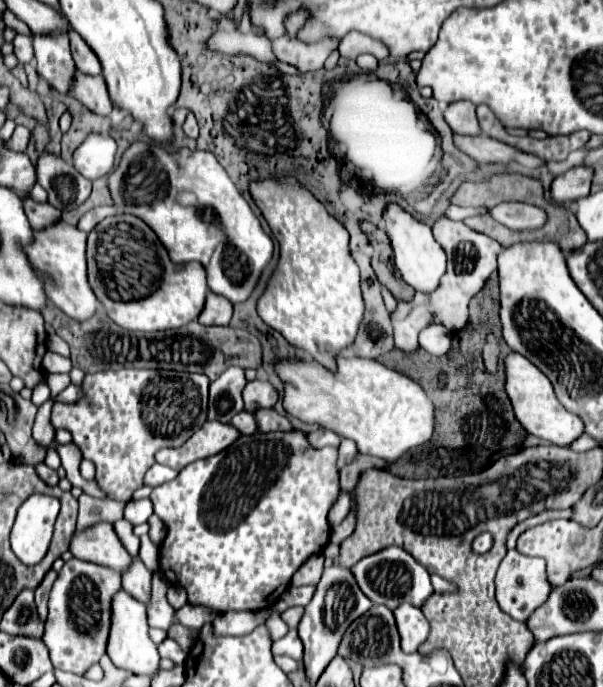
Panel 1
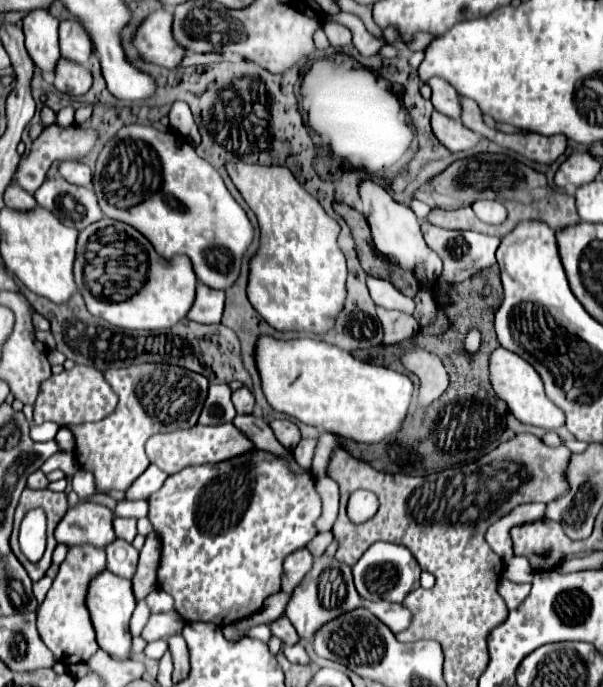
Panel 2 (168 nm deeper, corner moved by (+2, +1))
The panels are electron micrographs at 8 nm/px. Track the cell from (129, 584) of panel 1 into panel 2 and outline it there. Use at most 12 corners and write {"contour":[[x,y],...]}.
{"contour":[[122,539],[106,551],[108,571],[132,579],[138,551]]}

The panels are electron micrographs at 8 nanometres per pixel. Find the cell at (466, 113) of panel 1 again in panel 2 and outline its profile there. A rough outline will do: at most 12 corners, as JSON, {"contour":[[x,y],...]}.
{"contour":[[440,77],[428,79],[434,109],[460,119],[456,89]]}

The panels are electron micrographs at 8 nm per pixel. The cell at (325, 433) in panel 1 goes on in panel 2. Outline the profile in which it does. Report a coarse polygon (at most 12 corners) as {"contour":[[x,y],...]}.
{"contour":[[302,439],[292,451],[302,469],[310,469],[316,439]]}

